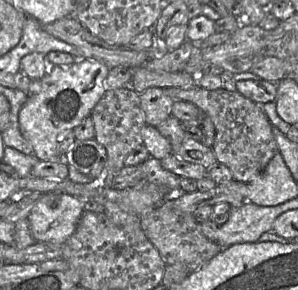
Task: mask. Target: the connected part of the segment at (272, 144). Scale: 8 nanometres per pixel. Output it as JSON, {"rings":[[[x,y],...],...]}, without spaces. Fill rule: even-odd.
{"rings":[[[196,86],[192,89],[166,88],[164,93],[174,101],[193,103],[210,117],[215,126],[212,148],[216,159],[230,169],[235,181],[248,184],[279,152],[272,124],[262,110],[262,105],[254,103],[238,91],[228,91],[224,88],[207,90]]]}

